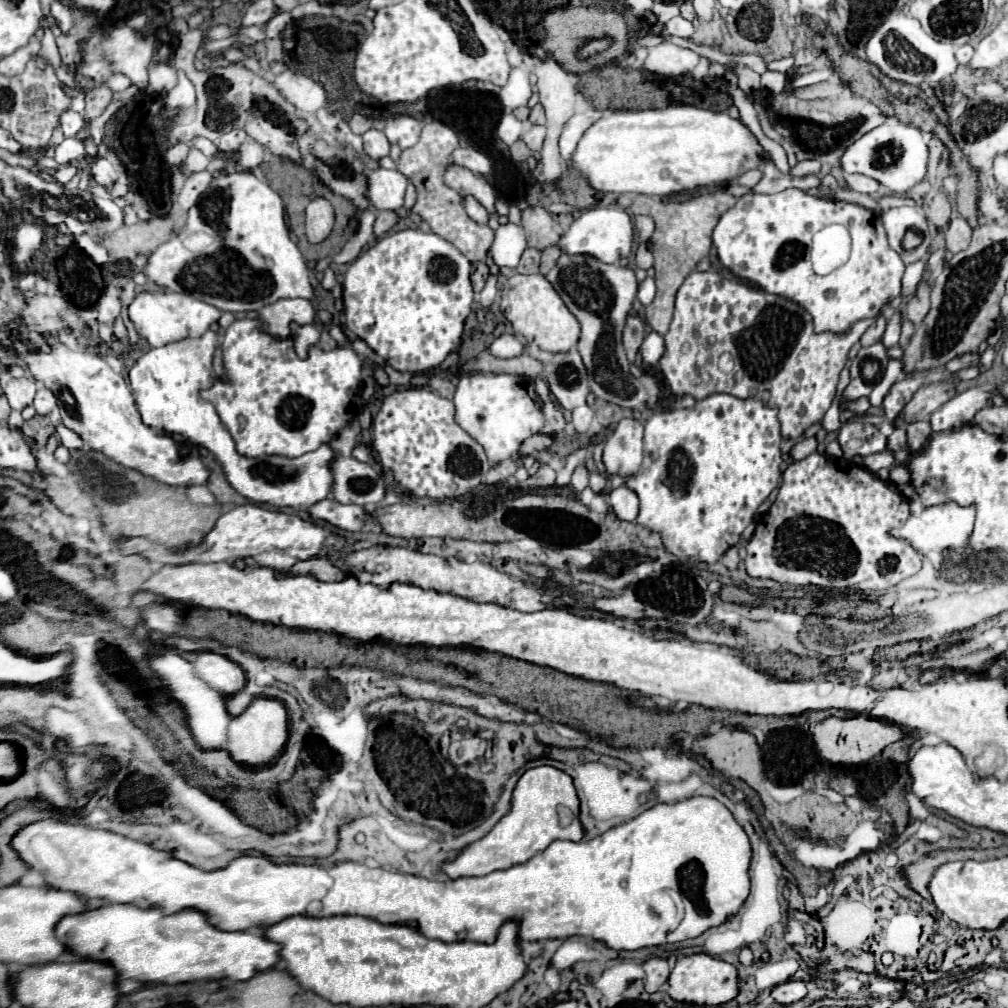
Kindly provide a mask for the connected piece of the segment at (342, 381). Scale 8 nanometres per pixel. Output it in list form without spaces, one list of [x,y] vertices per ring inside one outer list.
[[[244,318],[232,322],[222,336],[224,354],[224,378],[214,380],[212,386],[202,390],[202,398],[212,402],[220,414],[222,424],[230,430],[236,450],[242,456],[302,456],[316,450],[320,444],[330,442],[340,428],[344,428],[360,408],[358,384],[362,374],[362,360],[352,348],[322,350],[320,346],[310,346],[308,358],[298,358],[294,350],[294,336],[280,338],[264,330],[264,320]]]

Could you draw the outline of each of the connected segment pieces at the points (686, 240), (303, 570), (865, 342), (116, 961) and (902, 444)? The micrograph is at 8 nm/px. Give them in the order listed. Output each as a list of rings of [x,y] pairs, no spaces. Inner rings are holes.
[[[718,190],[714,194],[698,196],[686,202],[662,202],[652,196],[636,196],[632,212],[652,216],[656,222],[658,234],[652,236],[650,246],[654,254],[654,270],[656,270],[656,300],[646,306],[646,322],[656,330],[660,336],[664,336],[670,328],[672,314],[674,314],[674,300],[676,292],[686,280],[686,276],[696,268],[696,264],[710,254],[712,248],[712,230],[718,224],[720,216],[730,210],[736,204],[736,198],[728,194],[726,190]]]
[[[310,558],[310,562],[294,564],[288,570],[288,574],[314,574],[322,582],[334,582],[334,580],[342,578],[344,570],[338,570],[336,566],[332,566],[332,562],[328,558]]]
[[[878,316],[878,318],[876,318],[876,322],[874,322],[866,332],[864,332],[864,336],[862,336],[860,344],[862,344],[862,346],[870,346],[870,344],[878,342],[878,340],[882,338],[884,330],[886,330],[886,318],[884,318],[884,316]]]
[[[108,904],[86,910],[86,914],[62,918],[58,938],[70,946],[70,952],[90,956],[92,960],[108,960],[120,978],[134,978],[144,984],[182,984],[222,978],[246,980],[280,960],[282,946],[268,940],[261,928],[224,932],[208,922],[208,914],[194,908],[176,914],[160,912],[160,908],[142,910],[134,904]]]
[[[896,426],[894,434],[890,436],[890,450],[898,452],[902,448],[908,448],[908,438],[906,438],[906,428],[904,426]]]

